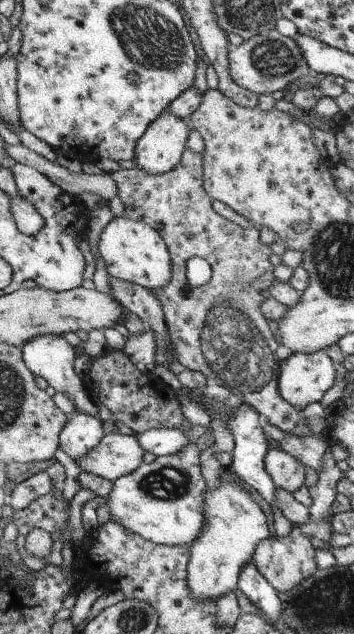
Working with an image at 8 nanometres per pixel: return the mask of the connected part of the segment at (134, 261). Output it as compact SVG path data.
M125 214L111 218L100 231L98 251L109 277L128 281L144 289L160 289L170 281L170 255L153 227L132 221Z

